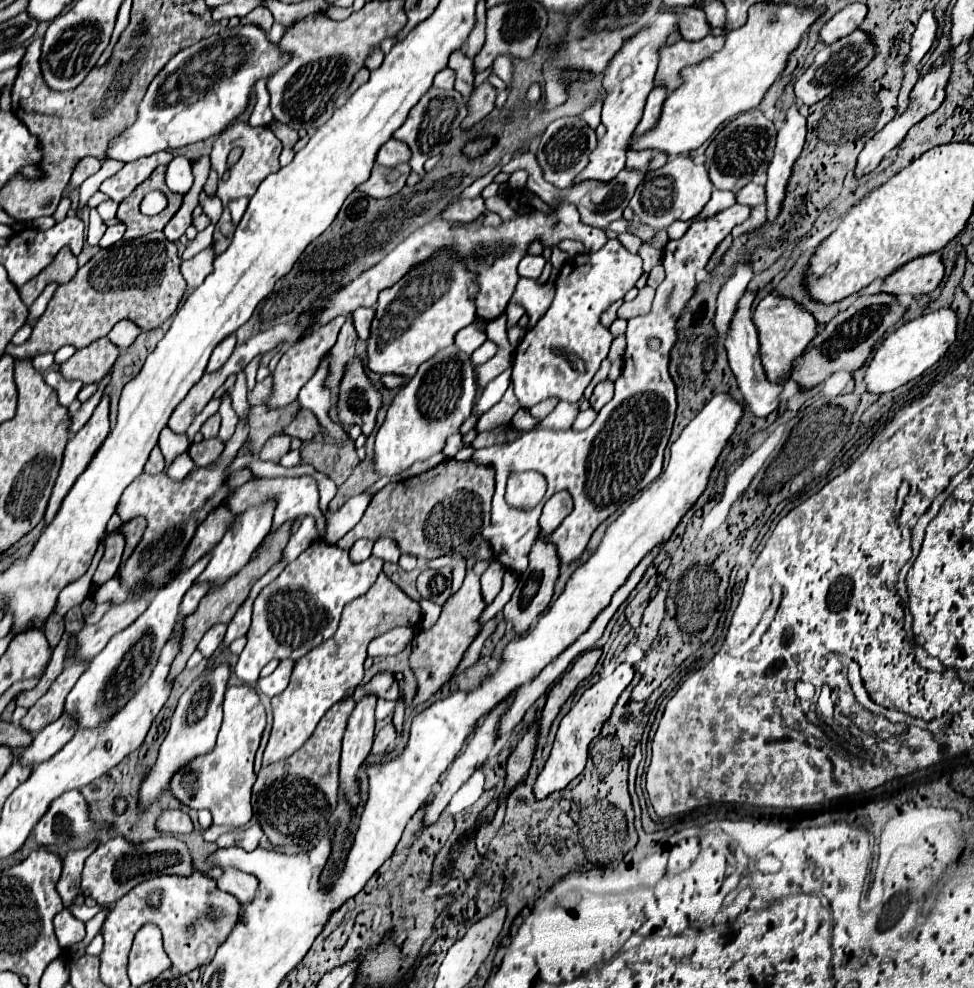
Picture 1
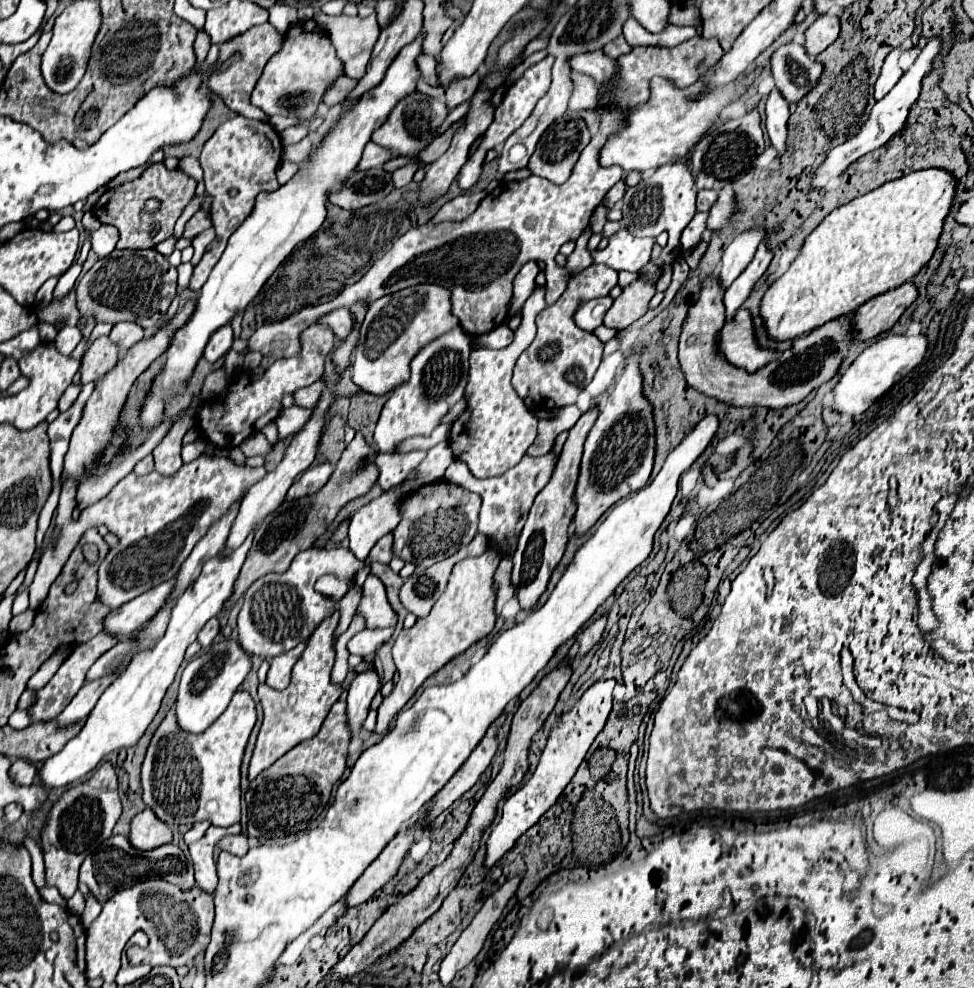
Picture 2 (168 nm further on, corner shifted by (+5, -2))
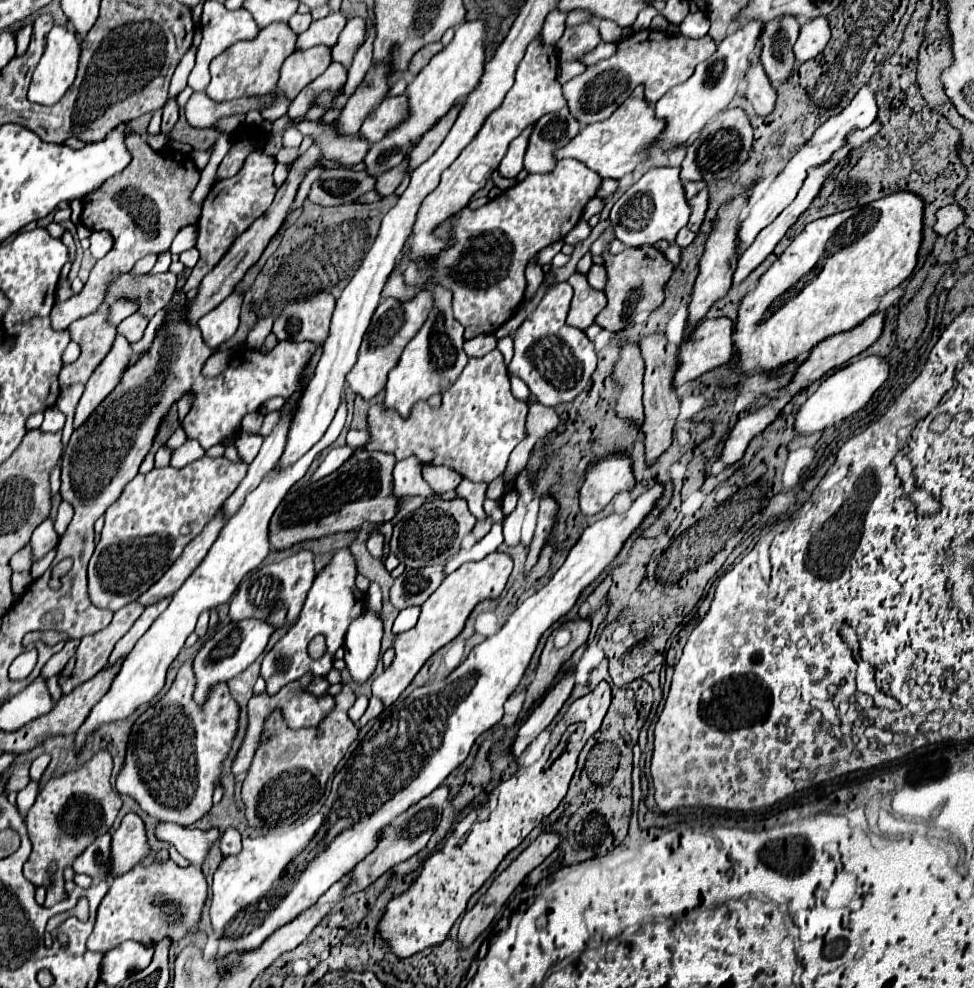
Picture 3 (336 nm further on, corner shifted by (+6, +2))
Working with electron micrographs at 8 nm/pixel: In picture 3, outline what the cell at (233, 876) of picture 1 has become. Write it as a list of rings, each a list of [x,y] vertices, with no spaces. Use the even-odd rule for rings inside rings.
[[[158,823],[156,825],[156,839],[174,845],[174,849],[186,857],[192,865],[202,865],[210,845],[220,837],[218,829],[200,831],[188,829],[176,823]]]

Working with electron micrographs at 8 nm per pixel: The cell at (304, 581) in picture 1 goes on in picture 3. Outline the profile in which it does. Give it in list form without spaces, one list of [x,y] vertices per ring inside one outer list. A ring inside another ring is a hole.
[[[300,551],[278,563],[260,565],[254,571],[250,571],[246,579],[242,579],[242,583],[238,585],[238,591],[230,599],[228,617],[232,621],[242,621],[246,617],[262,617],[274,623],[276,629],[282,625],[294,625],[304,605],[306,593],[312,587],[312,579],[314,579],[314,563],[310,551]]]

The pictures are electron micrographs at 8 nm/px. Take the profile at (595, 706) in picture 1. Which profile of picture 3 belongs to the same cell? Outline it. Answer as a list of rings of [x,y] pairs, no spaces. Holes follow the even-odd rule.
[[[602,681],[588,695],[576,699],[562,717],[562,721],[552,729],[550,741],[544,751],[544,759],[550,757],[552,749],[558,745],[564,729],[570,723],[581,723],[582,726],[571,735],[566,751],[548,767],[548,771],[544,771],[542,765],[522,767],[508,781],[500,783],[496,809],[486,813],[484,817],[478,815],[480,813],[478,809],[472,809],[454,827],[444,847],[424,861],[422,871],[414,881],[414,885],[386,905],[384,915],[376,927],[376,933],[398,959],[406,959],[424,949],[442,945],[454,921],[466,911],[468,899],[498,869],[502,859],[514,847],[518,847],[524,841],[524,837],[546,815],[550,815],[560,805],[576,770],[578,756],[587,740],[600,729],[608,705],[610,705],[610,685],[606,681]]]

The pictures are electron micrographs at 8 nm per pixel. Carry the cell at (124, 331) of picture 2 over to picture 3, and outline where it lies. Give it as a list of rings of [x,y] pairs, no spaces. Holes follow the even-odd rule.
[[[134,313],[118,325],[118,333],[122,333],[130,343],[136,343],[142,339],[146,325],[148,325],[148,319],[140,313]]]

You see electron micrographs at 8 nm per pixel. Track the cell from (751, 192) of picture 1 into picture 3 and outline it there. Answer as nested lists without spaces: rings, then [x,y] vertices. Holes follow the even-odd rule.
[[[708,189],[698,191],[688,203],[690,203],[690,209],[692,209],[690,221],[688,221],[688,229],[696,233],[700,229],[700,225],[702,225],[702,221],[704,221],[706,209],[708,209]]]

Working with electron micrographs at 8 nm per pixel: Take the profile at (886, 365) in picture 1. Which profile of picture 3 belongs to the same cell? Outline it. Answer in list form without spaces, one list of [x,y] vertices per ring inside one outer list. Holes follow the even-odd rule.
[[[866,357],[866,359],[854,361],[854,363],[838,369],[836,373],[832,373],[826,381],[822,381],[822,385],[798,409],[796,421],[794,421],[796,435],[800,435],[800,437],[814,435],[818,431],[824,431],[832,423],[838,423],[838,421],[850,417],[852,413],[860,411],[870,401],[874,391],[886,381],[888,369],[890,369],[890,365],[888,365],[886,357]]]

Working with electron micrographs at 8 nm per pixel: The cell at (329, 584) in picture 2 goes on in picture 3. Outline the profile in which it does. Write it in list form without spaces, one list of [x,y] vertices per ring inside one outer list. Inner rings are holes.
[[[348,549],[336,551],[330,565],[314,579],[314,585],[306,597],[306,603],[300,611],[296,625],[292,625],[288,633],[264,655],[260,677],[266,681],[268,695],[276,695],[282,687],[300,679],[304,673],[312,673],[316,677],[328,675],[328,671],[332,669],[332,657],[336,649],[342,647],[350,621],[354,621],[354,617],[358,617],[358,613],[362,613],[362,607],[364,607],[364,597],[356,589],[354,577],[356,577],[356,565],[354,565],[352,553]],[[318,633],[326,637],[326,653],[314,661],[308,655],[308,643]]]

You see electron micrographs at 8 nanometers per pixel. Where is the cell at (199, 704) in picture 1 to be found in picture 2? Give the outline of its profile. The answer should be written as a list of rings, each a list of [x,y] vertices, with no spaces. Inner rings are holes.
[[[223,639],[221,643],[215,643],[211,649],[199,653],[193,661],[189,661],[181,675],[175,703],[179,727],[187,733],[203,733],[207,727],[211,727],[211,723],[215,723],[215,719],[223,715],[225,707],[229,705],[233,693],[237,691],[249,669],[249,655],[233,639]]]

